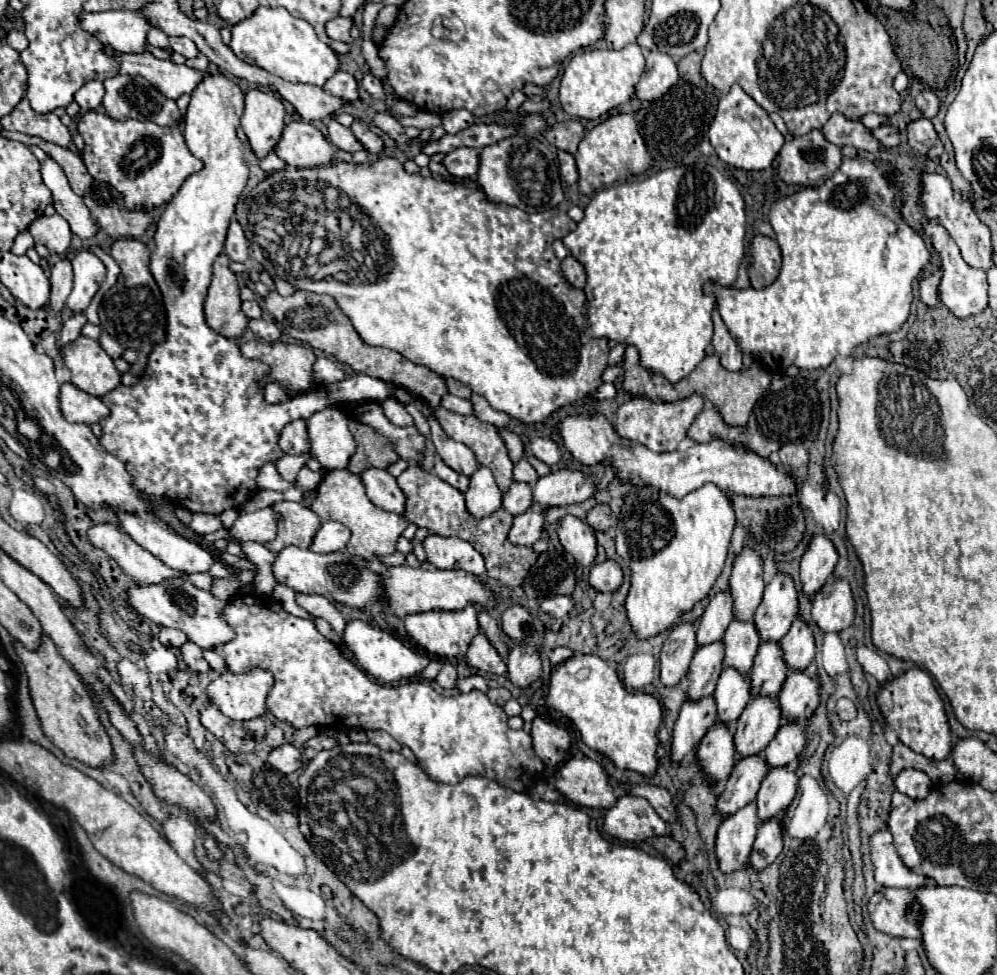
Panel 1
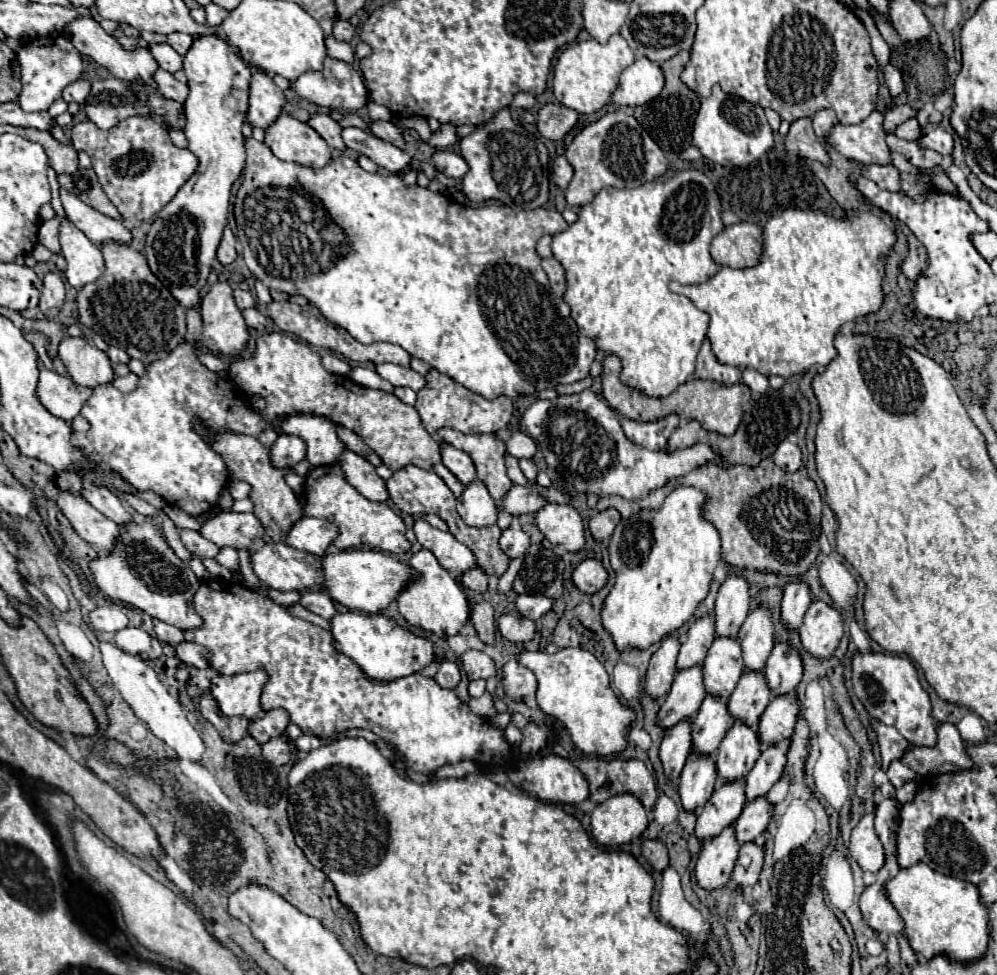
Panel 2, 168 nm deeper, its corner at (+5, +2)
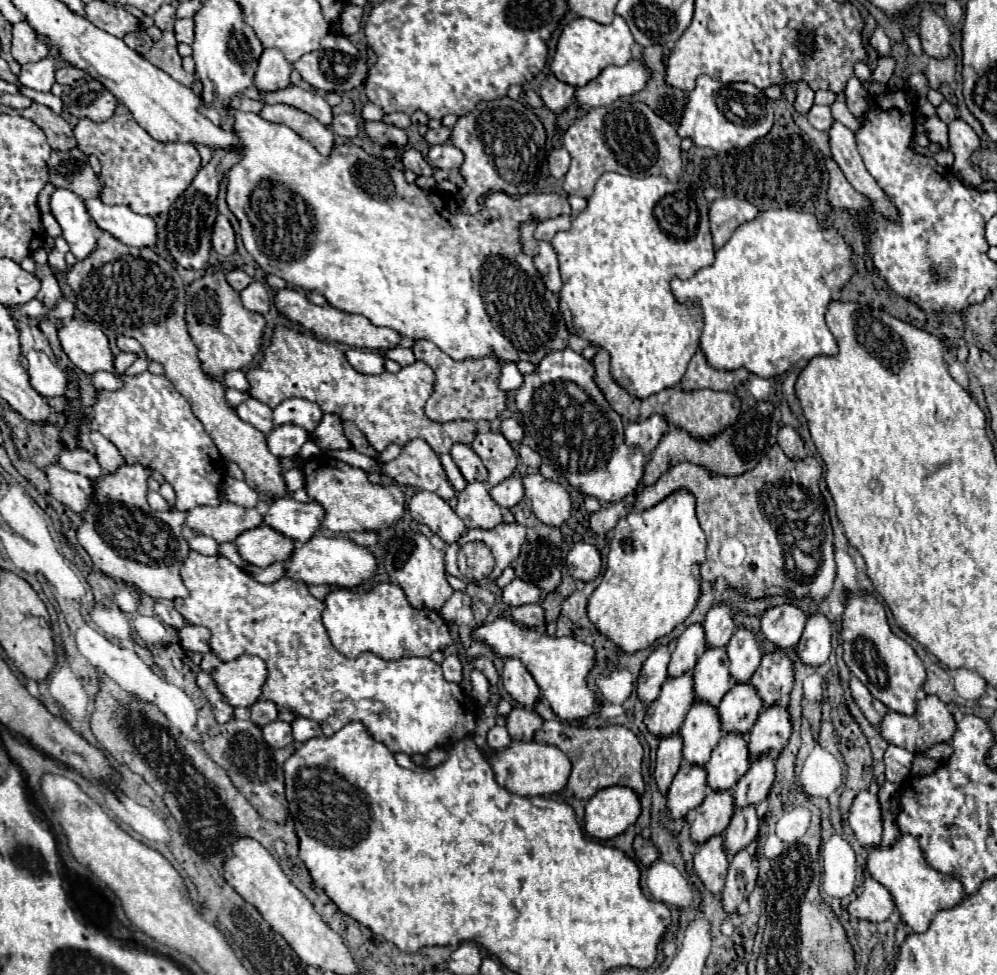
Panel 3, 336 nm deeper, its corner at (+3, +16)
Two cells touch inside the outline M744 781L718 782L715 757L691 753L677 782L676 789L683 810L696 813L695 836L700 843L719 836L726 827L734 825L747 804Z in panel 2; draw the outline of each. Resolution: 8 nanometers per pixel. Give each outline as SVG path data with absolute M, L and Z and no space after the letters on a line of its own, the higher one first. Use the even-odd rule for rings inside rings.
M691 753L676 785L683 810L698 812L710 800L717 785L715 757Z
M744 781L718 782L714 793L696 815L695 836L700 843L719 836L726 827L734 825L747 804Z

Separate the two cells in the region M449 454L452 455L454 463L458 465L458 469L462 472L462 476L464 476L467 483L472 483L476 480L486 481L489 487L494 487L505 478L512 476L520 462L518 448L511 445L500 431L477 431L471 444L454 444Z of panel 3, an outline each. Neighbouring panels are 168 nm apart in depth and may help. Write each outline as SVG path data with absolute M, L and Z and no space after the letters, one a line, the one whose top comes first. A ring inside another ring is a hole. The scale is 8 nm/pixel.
M477 431L469 446L487 469L485 481L489 487L494 487L505 478L512 476L520 462L518 448L511 445L500 431Z
M454 444L449 454L452 455L454 463L458 465L467 483L476 480L484 482L487 479L487 469L484 463L468 444Z

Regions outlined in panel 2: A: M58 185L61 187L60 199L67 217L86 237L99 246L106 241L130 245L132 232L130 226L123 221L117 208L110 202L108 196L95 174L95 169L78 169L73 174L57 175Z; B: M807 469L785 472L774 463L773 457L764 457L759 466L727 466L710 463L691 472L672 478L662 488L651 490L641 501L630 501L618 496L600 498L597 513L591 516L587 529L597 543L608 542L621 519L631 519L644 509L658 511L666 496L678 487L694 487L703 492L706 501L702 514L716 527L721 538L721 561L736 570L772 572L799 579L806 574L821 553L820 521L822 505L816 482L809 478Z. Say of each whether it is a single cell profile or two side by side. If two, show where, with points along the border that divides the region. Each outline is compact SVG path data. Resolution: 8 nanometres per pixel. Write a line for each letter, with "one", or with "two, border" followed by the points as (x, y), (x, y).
A: two, border (61, 189), (70, 191), (98, 211), (116, 219), (121, 219)
B: two, border (597, 512), (612, 506), (622, 517)

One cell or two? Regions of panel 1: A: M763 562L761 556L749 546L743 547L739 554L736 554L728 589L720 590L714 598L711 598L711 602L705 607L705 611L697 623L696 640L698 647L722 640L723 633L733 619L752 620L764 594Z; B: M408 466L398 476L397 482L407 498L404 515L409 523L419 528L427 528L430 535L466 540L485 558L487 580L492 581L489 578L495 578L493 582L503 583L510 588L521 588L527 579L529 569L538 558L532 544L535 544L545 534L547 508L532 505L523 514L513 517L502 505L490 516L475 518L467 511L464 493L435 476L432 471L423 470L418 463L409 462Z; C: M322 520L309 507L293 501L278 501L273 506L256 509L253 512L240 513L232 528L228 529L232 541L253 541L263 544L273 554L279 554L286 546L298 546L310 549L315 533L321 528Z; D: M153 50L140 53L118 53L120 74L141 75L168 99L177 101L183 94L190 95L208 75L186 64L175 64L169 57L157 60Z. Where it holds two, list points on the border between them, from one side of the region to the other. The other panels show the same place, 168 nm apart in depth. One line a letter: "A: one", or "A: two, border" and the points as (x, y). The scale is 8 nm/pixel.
A: two, border (728, 589), (732, 599), (734, 618)
B: two, border (514, 517), (511, 527), (507, 532), (507, 537), (518, 545), (531, 546)
C: two, border (271, 507), (280, 517), (278, 529), (274, 538), (262, 543)
D: one

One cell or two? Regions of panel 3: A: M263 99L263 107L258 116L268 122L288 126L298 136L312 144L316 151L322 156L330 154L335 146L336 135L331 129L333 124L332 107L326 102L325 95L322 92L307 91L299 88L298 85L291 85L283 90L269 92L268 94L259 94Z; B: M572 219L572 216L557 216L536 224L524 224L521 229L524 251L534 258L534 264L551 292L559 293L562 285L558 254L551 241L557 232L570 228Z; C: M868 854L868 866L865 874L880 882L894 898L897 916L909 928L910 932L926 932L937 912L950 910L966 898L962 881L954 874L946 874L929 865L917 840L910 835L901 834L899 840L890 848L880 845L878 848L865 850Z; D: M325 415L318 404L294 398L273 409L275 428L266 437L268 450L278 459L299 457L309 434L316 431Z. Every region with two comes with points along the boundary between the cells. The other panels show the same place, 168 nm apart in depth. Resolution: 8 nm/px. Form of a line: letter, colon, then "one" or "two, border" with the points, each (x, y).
A: two, border (263, 103), (285, 103), (292, 105), (313, 115), (330, 127)
B: two, border (534, 224), (532, 235), (538, 240), (550, 241)
C: one
D: two, border (275, 425), (294, 423), (309, 433)

